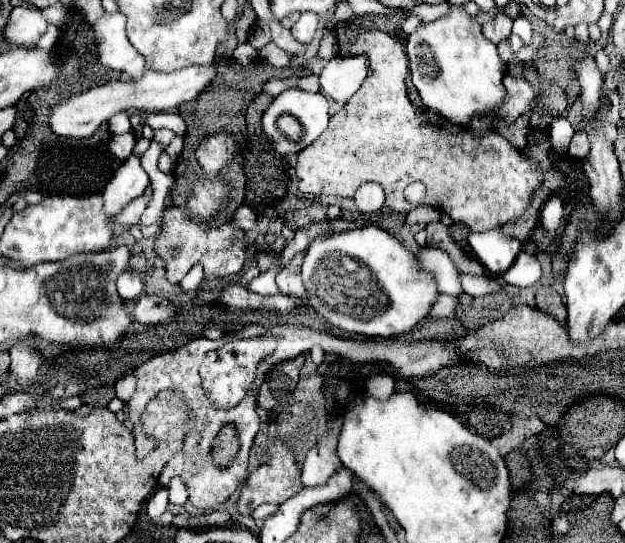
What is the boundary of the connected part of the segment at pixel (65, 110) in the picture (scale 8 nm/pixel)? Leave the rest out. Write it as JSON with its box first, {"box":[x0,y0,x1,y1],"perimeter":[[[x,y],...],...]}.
{"box":[49,65,215,137],"perimeter":[[[191,65],[175,73],[159,73],[159,71],[147,69],[139,79],[109,81],[81,95],[73,95],[71,99],[51,109],[49,125],[57,135],[63,135],[63,137],[91,137],[101,123],[109,121],[119,111],[157,113],[157,111],[177,109],[179,105],[195,99],[195,95],[199,95],[199,91],[203,91],[203,87],[207,87],[207,83],[211,83],[213,77],[215,77],[215,69],[211,65],[205,65],[205,67]]]}

